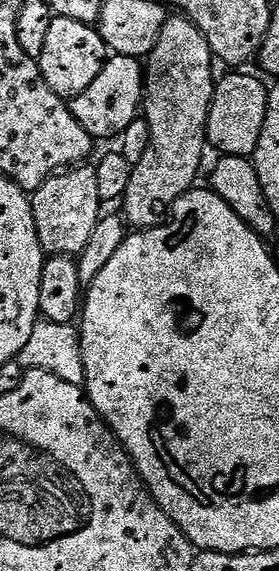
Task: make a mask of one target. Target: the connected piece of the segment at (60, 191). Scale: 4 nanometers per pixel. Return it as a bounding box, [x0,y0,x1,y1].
[31,163,103,258]

